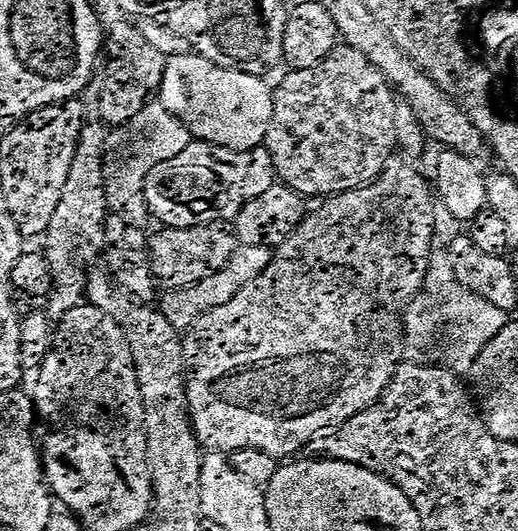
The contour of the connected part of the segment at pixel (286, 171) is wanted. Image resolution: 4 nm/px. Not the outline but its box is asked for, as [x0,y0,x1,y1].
[265,43,397,195]

